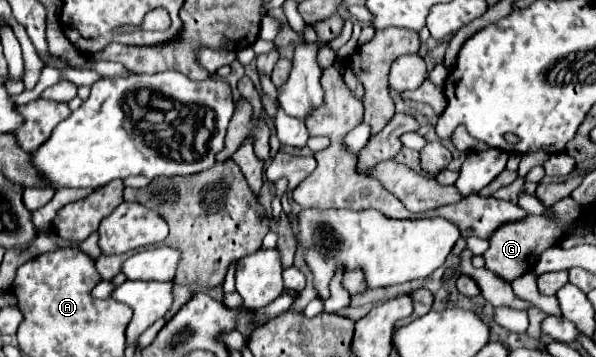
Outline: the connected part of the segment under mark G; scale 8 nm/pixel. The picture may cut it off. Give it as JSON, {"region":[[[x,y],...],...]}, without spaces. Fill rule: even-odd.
{"region":[[[567,197],[557,202],[550,208],[550,214],[542,214],[542,216],[530,216],[522,222],[514,222],[514,224],[504,224],[502,228],[498,228],[494,232],[494,236],[490,236],[490,248],[484,252],[484,260],[486,260],[486,268],[490,272],[494,272],[496,276],[500,276],[506,282],[516,280],[522,274],[528,274],[534,270],[534,264],[538,262],[540,254],[550,248],[556,240],[562,238],[564,228],[571,221],[577,219],[580,215],[579,205],[572,197]]]}

